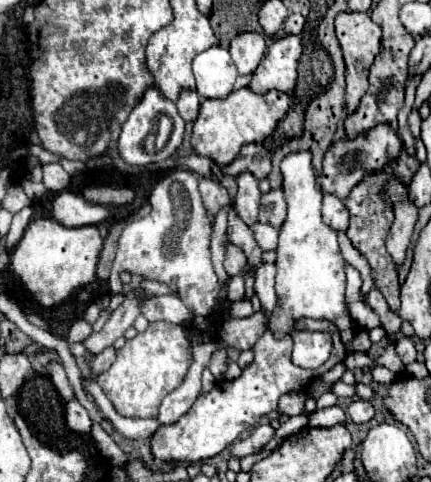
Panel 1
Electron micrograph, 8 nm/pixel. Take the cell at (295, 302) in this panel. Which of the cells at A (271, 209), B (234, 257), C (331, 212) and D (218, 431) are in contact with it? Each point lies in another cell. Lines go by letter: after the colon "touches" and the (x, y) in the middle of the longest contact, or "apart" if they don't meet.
A: touches (286, 207)
B: apart
C: touches (321, 215)
D: touches (274, 335)

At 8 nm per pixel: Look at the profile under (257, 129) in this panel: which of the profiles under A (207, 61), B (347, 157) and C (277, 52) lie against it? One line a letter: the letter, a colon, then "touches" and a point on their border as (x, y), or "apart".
A: touches (216, 98)
B: apart
C: touches (268, 91)

